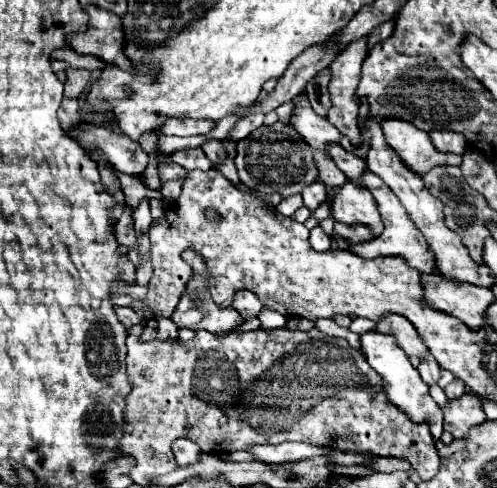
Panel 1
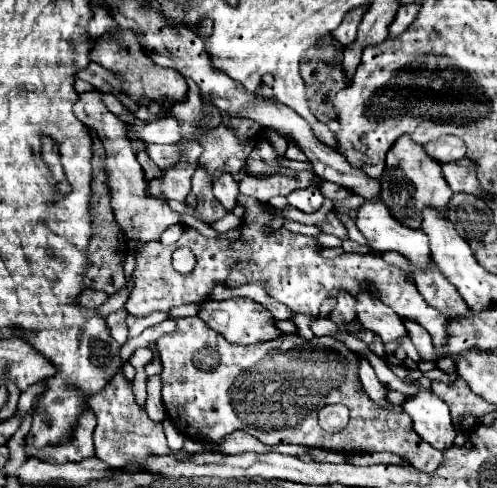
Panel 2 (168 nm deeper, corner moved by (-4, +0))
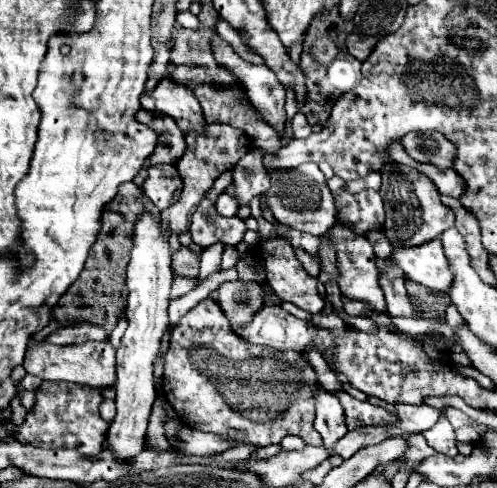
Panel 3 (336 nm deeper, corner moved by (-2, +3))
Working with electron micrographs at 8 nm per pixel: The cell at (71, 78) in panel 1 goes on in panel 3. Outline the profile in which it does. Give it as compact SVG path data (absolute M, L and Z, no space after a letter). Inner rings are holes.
M144 210L138 214L132 230L132 252L128 264L128 330L118 348L116 364L116 404L118 414L108 430L110 448L120 460L132 460L144 448L146 426L150 408L156 400L154 390L154 358L160 352L160 340L168 328L168 304L170 304L170 286L172 286L172 268L170 268L170 244L164 222Z

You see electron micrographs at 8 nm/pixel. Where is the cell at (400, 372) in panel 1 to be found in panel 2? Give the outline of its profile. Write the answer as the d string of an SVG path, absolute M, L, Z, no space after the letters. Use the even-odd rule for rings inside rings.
M420 387L420 391L414 397L410 397L402 407L404 413L412 417L414 429L422 441L440 451L454 445L454 437L458 433L452 425L448 405L432 391Z

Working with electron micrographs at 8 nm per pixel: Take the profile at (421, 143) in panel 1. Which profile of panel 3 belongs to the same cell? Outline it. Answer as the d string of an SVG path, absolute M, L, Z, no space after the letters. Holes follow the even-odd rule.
M390 162L380 174L382 174L380 194L384 198L386 208L384 234L392 244L400 246L424 244L428 240L438 238L444 230L454 226L454 212L442 204L438 188L434 186L434 182L430 182L430 178L426 178L426 174L398 162Z

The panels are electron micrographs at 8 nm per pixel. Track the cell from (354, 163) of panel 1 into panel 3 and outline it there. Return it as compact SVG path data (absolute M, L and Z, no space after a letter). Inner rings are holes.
M298 112L292 120L292 130L294 130L294 138L306 138L312 132L312 126L308 124L306 116L302 112Z

